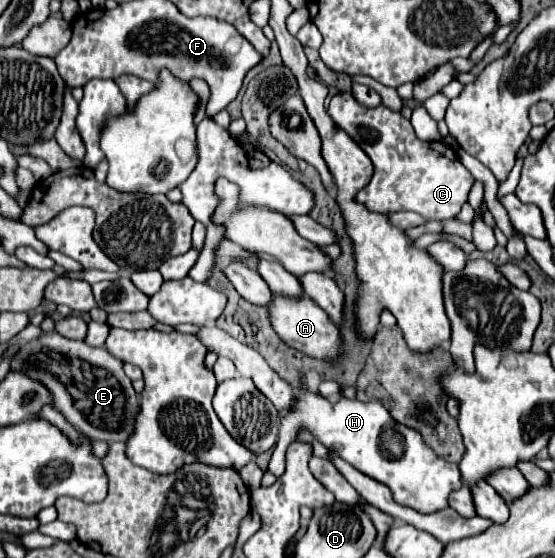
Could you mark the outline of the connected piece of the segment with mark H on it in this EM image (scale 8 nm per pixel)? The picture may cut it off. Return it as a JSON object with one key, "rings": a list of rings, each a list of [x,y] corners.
{"rings":[[[301,390],[295,402],[295,410],[281,418],[279,440],[269,462],[271,474],[283,476],[285,450],[301,428],[309,428],[317,440],[347,460],[353,468],[385,484],[397,504],[415,508],[417,512],[439,512],[447,508],[447,496],[463,486],[457,464],[451,464],[431,452],[419,432],[395,422],[379,402],[341,398],[337,404],[331,404],[323,396],[309,390]]]}

